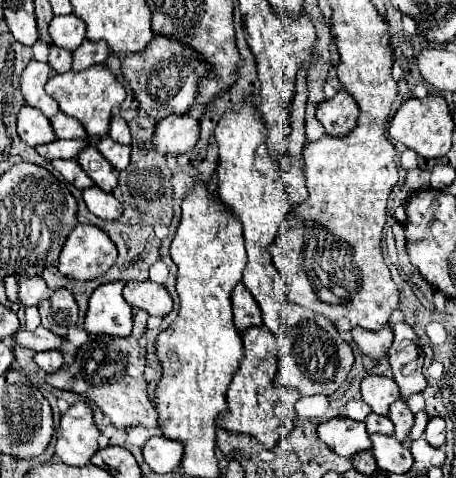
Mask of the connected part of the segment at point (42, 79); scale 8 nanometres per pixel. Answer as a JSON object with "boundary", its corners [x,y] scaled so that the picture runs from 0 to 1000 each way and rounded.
{"boundary":[[[77,123],[64,128],[64,136],[46,157],[46,195],[64,220],[81,224],[86,232],[94,232],[99,245],[112,249],[129,228],[125,211],[116,211],[94,186],[107,161],[112,161],[112,140],[103,132],[86,132]]]}

